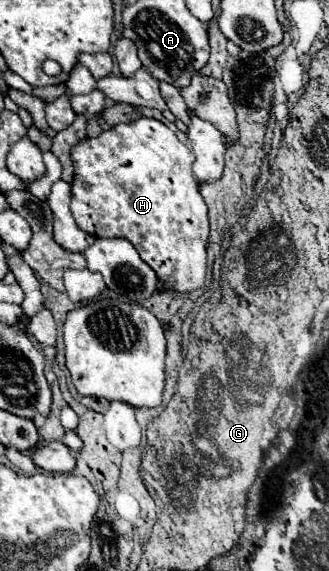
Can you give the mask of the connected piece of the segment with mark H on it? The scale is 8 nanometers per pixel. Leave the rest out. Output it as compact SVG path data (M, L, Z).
M141 117L133 123L121 123L121 125L115 125L113 129L109 131L103 131L99 137L93 137L93 139L83 139L81 143L77 143L71 151L71 157L73 157L73 165L75 165L75 179L73 179L73 197L71 197L71 213L75 217L75 223L79 229L83 229L85 233L89 235L95 235L95 237L125 237L133 243L133 247L139 251L141 259L151 267L155 269L155 273L159 275L159 283L163 285L163 289L177 289L181 293L185 291L193 291L193 289L199 289L203 287L205 283L205 277L207 277L207 237L209 237L209 217L208 207L199 193L199 183L197 179L193 177L193 171L191 171L191 165L195 161L195 155L191 151L191 147L187 147L185 143L181 143L175 133L161 121L157 119L149 119L149 117Z

